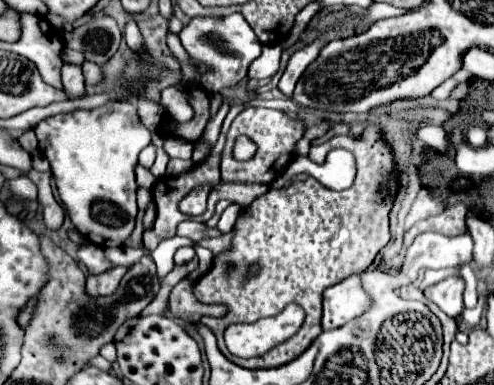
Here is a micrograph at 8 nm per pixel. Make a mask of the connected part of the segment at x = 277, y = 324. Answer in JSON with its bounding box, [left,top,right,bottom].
[225,305,305,357]

